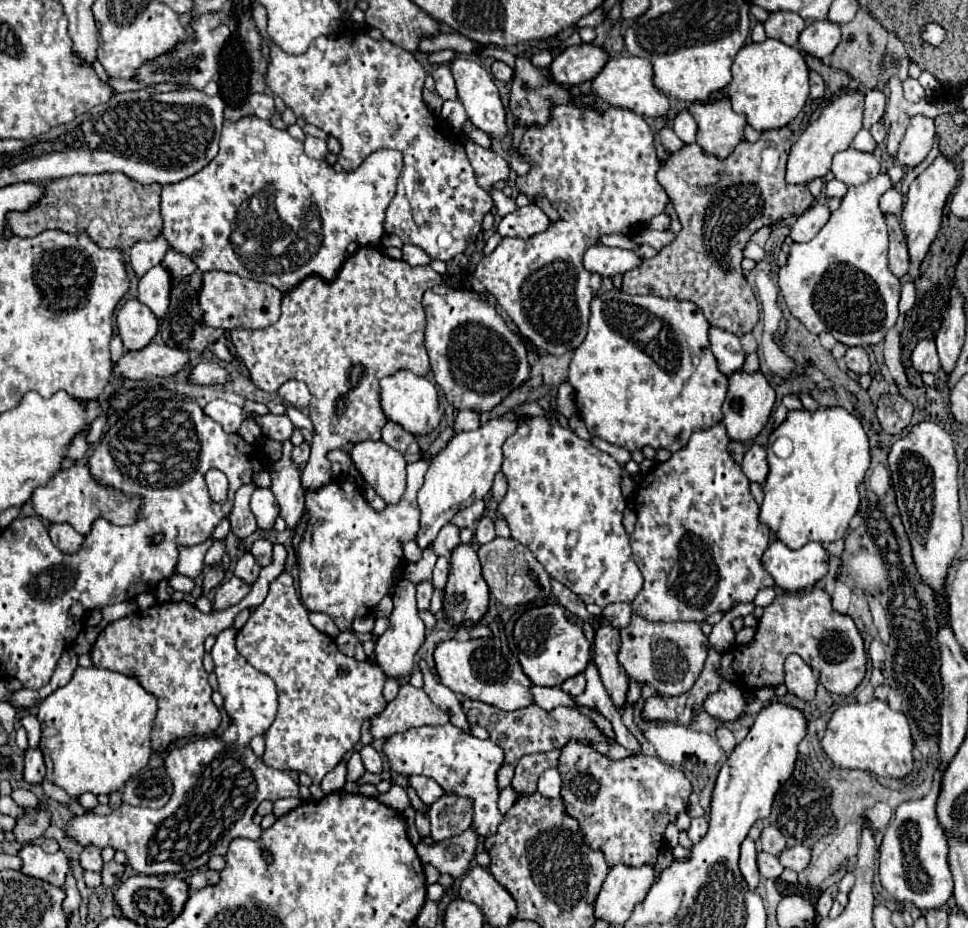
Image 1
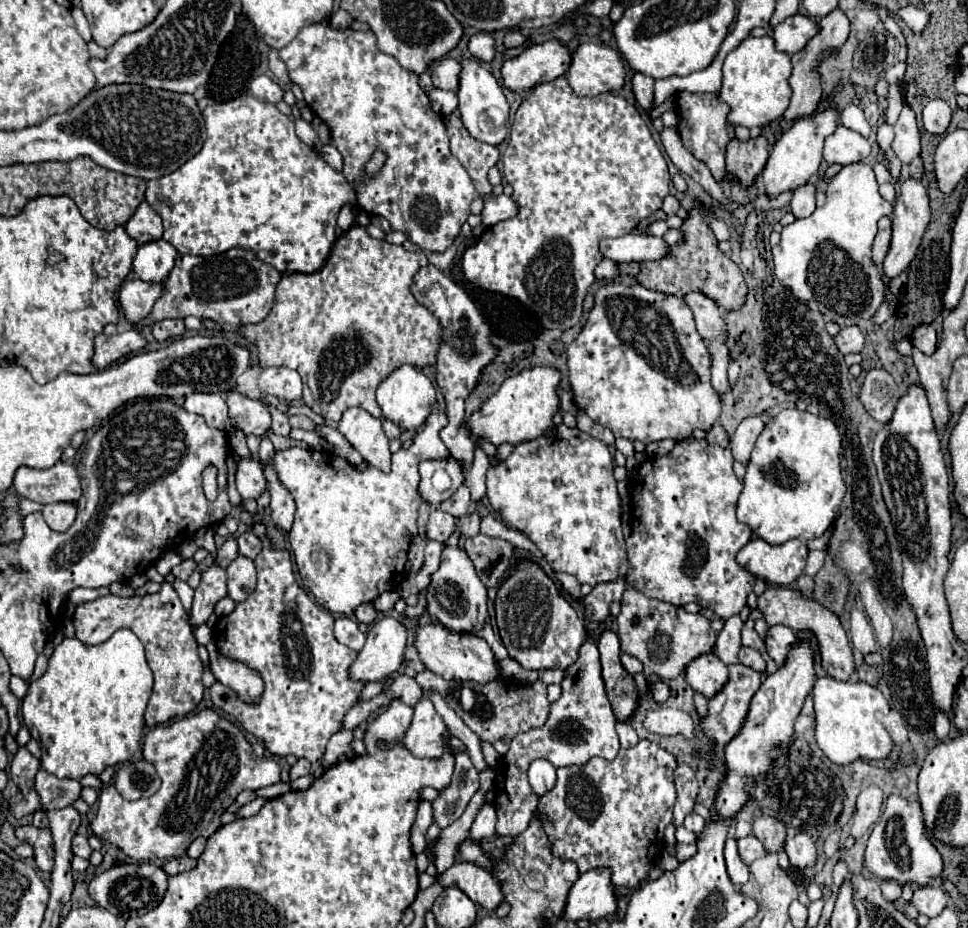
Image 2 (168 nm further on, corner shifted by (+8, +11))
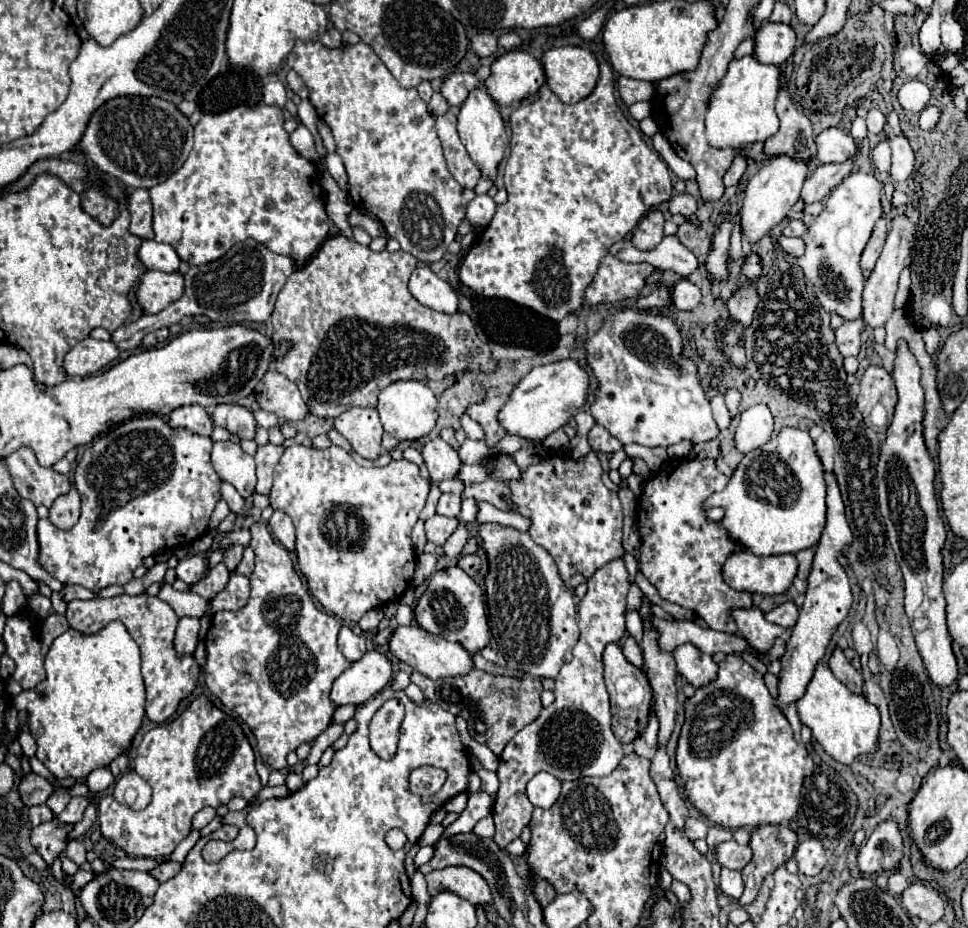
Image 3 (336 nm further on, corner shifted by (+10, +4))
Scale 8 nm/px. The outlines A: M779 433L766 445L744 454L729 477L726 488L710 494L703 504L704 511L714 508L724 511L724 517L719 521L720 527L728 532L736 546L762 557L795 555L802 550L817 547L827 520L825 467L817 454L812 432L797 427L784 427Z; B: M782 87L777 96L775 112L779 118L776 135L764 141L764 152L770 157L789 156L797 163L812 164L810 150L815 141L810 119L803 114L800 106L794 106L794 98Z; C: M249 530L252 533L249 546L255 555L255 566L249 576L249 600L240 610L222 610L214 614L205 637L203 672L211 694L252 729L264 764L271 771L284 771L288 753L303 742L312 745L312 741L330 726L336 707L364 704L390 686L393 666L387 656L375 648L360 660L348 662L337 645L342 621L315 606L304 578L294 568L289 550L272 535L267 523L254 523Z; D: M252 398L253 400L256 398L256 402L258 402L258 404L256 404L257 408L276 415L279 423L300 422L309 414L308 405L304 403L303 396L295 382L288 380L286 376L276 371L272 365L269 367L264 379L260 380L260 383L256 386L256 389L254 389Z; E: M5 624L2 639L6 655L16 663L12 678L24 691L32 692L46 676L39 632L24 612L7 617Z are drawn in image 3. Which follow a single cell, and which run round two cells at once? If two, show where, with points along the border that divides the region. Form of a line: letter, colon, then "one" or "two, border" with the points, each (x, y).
A: one
B: one
C: two, border (350, 662), (333, 681), (329, 689), (328, 697), (337, 706)
D: one
E: one

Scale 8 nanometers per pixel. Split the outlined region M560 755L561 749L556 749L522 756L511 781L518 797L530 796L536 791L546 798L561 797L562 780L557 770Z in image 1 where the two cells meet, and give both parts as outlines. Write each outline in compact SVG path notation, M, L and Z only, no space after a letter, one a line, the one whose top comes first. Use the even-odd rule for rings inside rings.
M561 749L549 752L526 754L520 758L518 765L515 766L514 776L512 777L512 788L519 796L530 796L537 791L537 780L550 768L557 768Z
M557 768L545 770L537 780L537 792L542 796L546 796L546 798L555 799L561 797L561 788L561 774Z

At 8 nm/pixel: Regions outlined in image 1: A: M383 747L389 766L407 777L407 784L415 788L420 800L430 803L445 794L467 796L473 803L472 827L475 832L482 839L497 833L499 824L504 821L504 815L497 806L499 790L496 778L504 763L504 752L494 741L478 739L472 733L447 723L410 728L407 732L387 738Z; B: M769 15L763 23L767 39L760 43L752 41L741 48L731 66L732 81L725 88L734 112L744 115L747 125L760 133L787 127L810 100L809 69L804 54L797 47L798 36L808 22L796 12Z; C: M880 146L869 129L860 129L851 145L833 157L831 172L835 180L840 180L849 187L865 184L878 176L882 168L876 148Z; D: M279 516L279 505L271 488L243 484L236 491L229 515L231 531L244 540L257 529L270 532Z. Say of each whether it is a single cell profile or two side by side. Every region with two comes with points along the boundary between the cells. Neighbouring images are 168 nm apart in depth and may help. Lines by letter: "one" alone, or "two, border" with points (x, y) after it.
A: two, border (407, 777), (412, 774), (427, 775), (445, 793)
B: two, border (767, 37), (781, 40), (786, 44), (796, 47)
C: two, border (850, 145), (860, 151), (875, 153)
D: two, border (256, 486), (249, 499), (249, 508), (258, 528)

